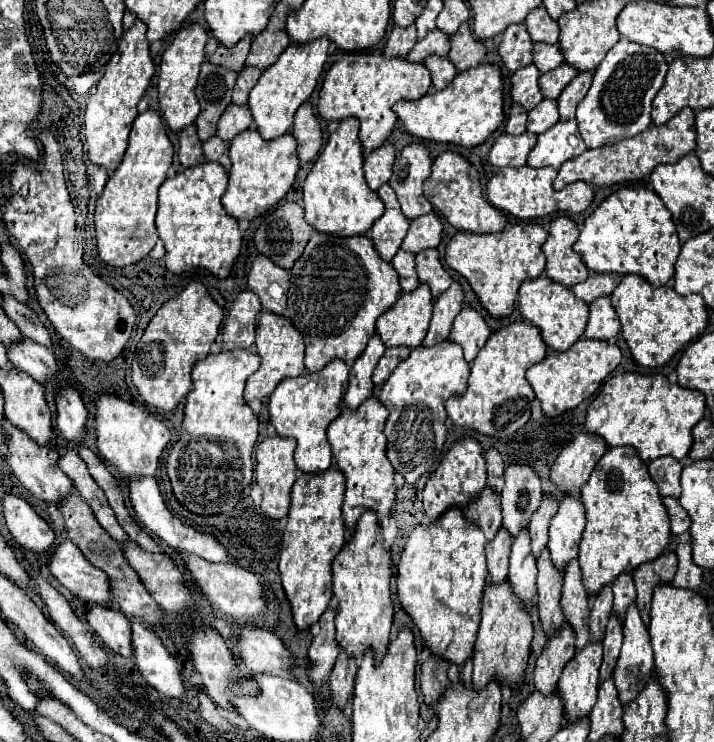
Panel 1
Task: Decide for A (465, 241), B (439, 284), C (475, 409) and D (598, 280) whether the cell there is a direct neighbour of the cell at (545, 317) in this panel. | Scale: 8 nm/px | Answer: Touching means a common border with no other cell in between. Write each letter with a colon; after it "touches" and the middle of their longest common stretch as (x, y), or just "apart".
A: touches (522, 283)
B: apart
C: touches (537, 332)
D: touches (578, 298)

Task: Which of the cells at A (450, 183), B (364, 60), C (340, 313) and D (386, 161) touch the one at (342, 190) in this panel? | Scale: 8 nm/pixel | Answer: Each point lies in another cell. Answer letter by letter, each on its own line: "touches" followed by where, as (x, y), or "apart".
A: apart
B: touches (357, 131)
C: touches (338, 236)
D: touches (364, 176)

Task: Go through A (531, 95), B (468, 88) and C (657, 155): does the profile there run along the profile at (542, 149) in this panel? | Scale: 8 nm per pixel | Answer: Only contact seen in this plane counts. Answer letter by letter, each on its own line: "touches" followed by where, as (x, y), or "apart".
A: apart
B: apart
C: touches (571, 159)

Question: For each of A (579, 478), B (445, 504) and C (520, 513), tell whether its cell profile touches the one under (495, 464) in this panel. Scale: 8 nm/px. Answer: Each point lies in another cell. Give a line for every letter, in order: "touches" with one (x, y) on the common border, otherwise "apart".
A: apart
B: touches (485, 469)
C: touches (503, 480)

